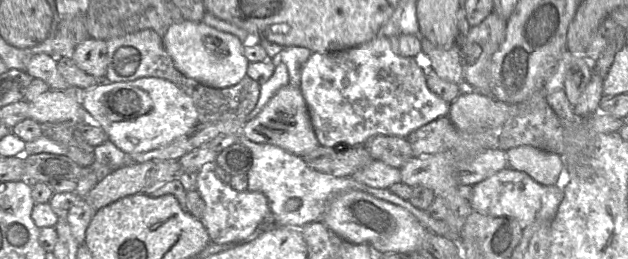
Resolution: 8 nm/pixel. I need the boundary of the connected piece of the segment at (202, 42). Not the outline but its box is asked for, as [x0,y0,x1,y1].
[162,21,250,88]

